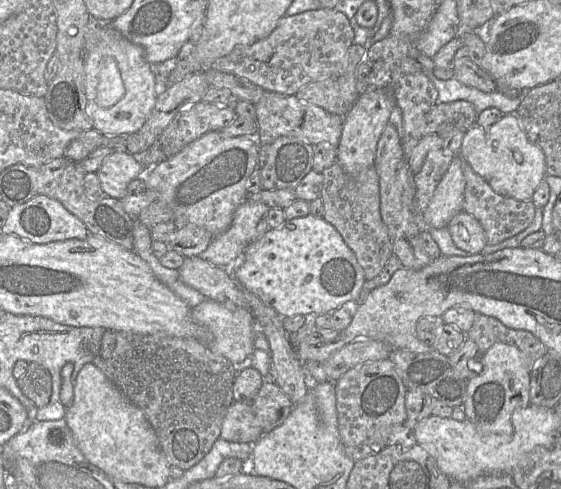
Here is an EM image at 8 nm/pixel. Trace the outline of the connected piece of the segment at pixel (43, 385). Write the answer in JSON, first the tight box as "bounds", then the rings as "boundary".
{"bounds":[17,362,52,409],"boundary":[[[35,362],[28,364],[26,373],[17,379],[17,384],[24,395],[39,409],[46,406],[50,401],[52,376],[42,365]]]}

